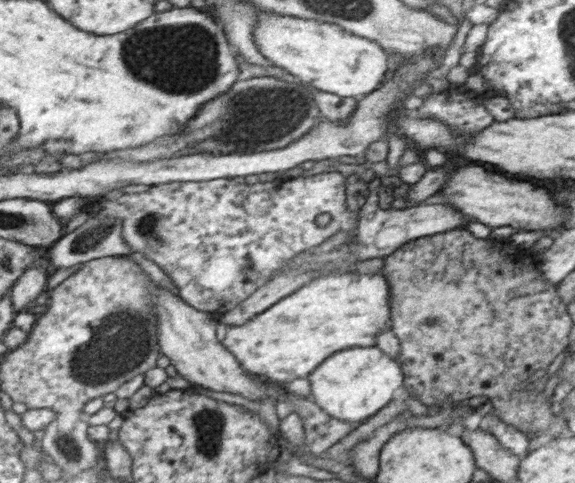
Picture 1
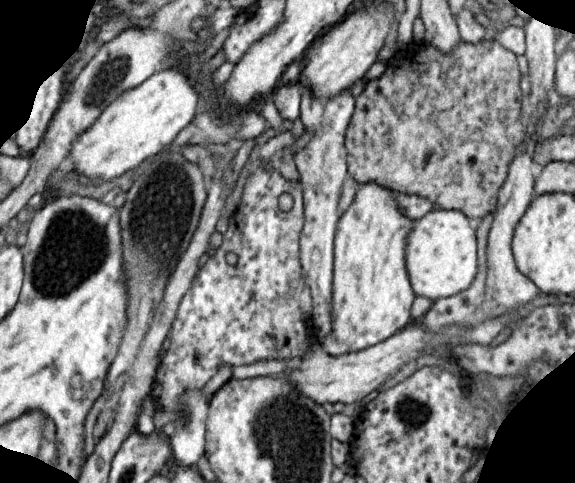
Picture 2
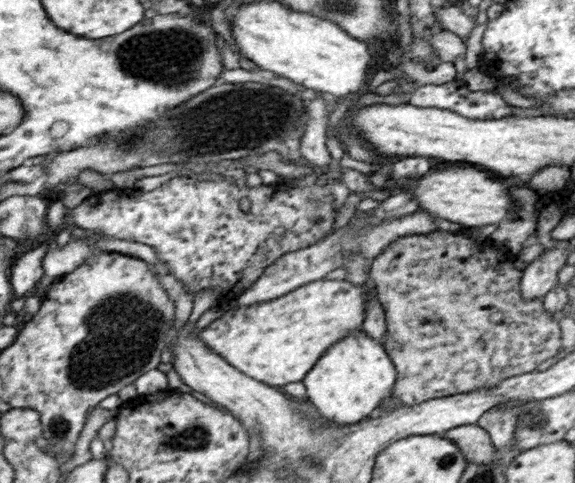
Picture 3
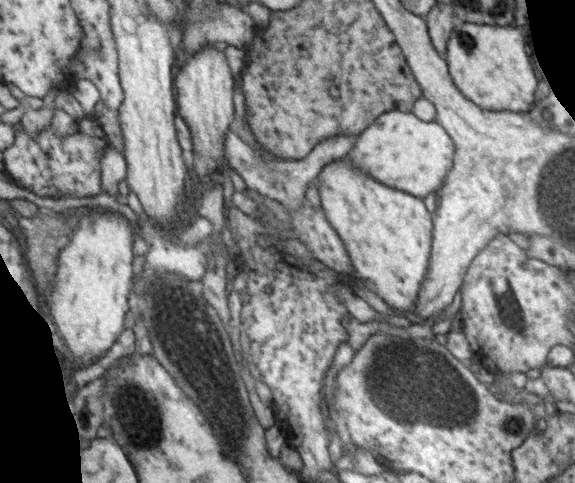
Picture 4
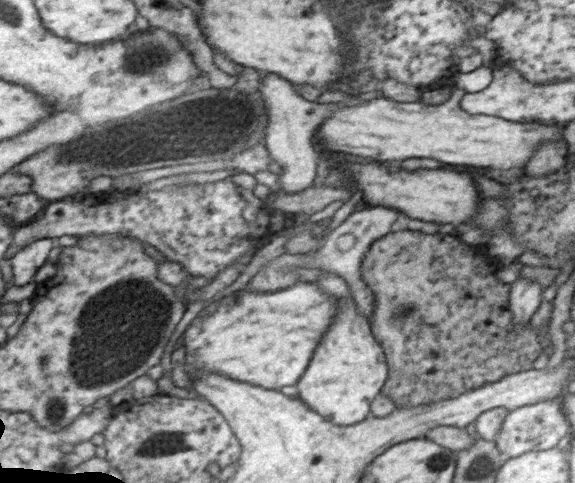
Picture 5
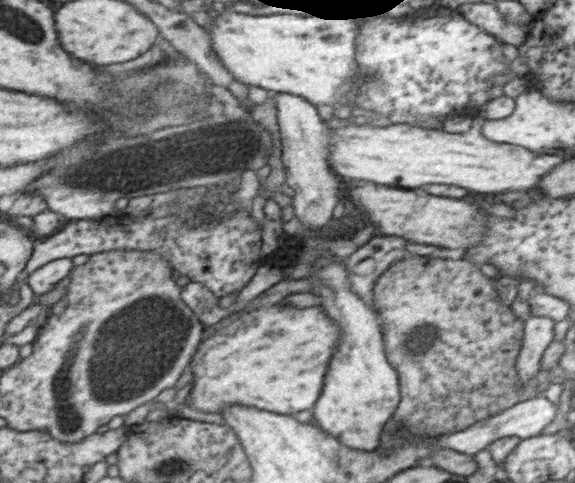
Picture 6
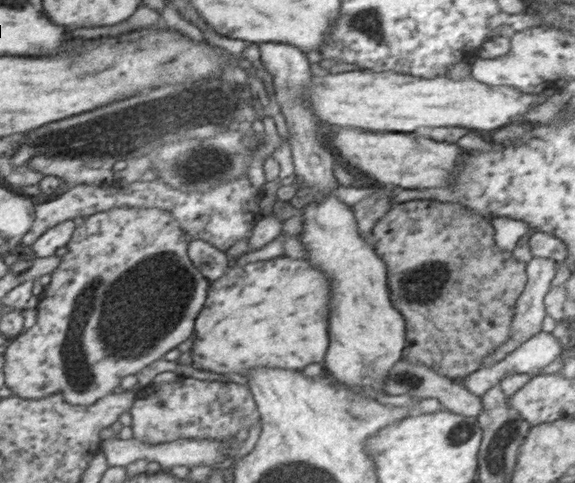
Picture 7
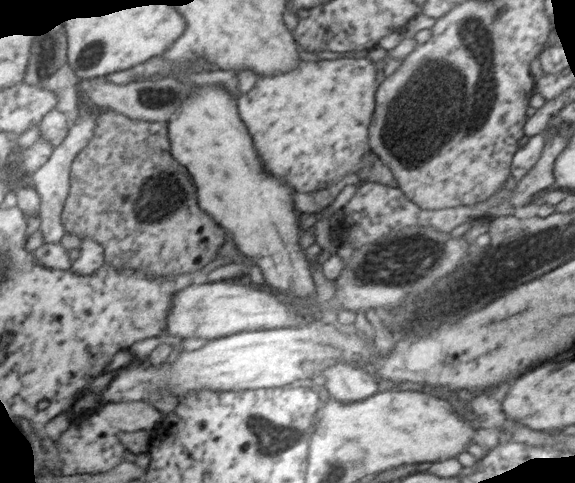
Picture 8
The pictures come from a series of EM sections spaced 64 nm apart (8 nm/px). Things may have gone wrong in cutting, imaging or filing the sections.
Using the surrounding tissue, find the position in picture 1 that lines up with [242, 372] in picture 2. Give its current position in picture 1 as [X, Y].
[152, 267]

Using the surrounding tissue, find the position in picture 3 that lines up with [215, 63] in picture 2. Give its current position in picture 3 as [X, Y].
[406, 90]

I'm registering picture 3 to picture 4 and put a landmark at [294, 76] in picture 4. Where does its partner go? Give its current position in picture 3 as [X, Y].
[447, 286]

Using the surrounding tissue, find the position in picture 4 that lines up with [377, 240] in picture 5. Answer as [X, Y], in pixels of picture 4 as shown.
[266, 155]

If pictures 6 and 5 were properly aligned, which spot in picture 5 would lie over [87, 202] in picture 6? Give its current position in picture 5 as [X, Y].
[66, 183]

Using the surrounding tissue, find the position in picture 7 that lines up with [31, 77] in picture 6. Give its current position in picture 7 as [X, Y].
[23, 44]

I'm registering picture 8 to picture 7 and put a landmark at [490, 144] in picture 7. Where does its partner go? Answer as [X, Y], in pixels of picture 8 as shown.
[125, 348]

